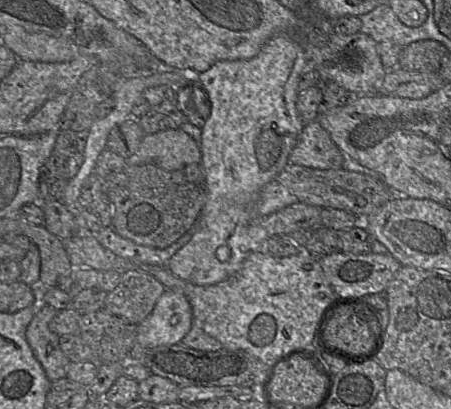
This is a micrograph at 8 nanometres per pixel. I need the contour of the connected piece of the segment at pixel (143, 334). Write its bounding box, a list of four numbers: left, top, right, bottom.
[136,289,192,347]

